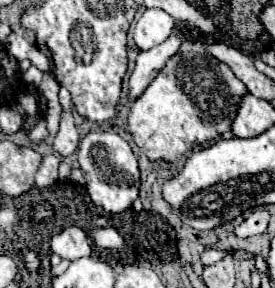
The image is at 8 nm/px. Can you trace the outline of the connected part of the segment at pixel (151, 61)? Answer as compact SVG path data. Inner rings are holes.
M174 28L174 32L170 34L170 38L164 44L154 46L152 50L146 50L146 52L138 52L136 68L132 70L132 74L128 78L128 100L130 102L134 102L138 96L144 94L148 84L162 70L164 62L178 52L180 44L182 44L182 30Z

